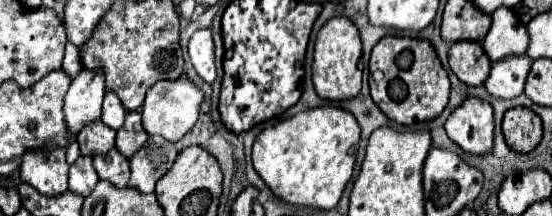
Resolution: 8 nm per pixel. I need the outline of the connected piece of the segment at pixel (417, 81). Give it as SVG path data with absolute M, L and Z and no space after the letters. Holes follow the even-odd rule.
M386 36L374 46L372 56L370 56L370 68L372 68L372 72L382 70L382 74L384 74L384 78L378 84L370 84L370 96L372 96L374 104L378 104L378 108L390 120L394 120L402 126L434 120L442 114L442 110L448 104L450 80L440 64L434 48L426 40ZM402 52L412 54L412 64L406 70L402 70L398 64L398 56Z

